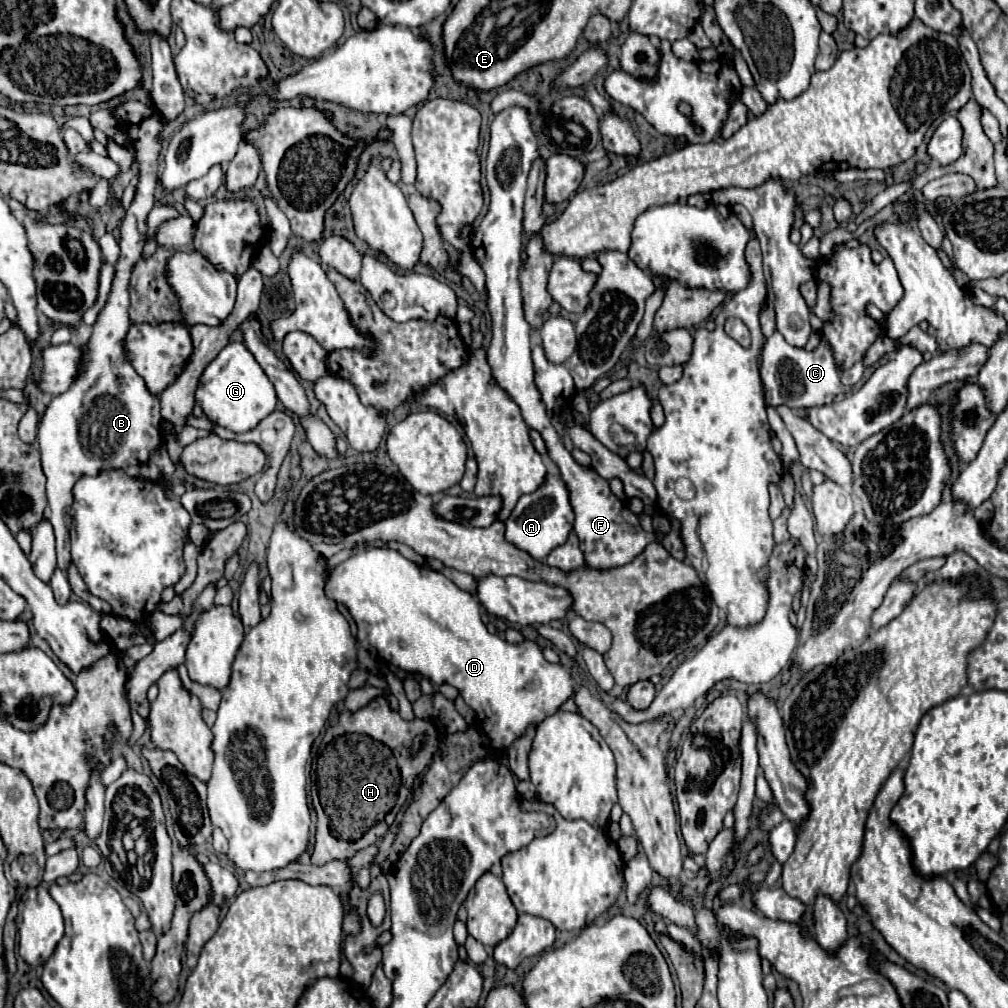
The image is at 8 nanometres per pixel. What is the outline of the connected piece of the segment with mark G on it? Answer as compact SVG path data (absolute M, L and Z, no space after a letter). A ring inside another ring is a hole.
M241 342L227 344L217 358L205 368L199 388L195 392L197 404L203 408L205 416L235 434L243 434L247 430L253 430L267 414L275 412L277 408L277 396L275 388L261 370L261 366L255 362L251 352Z

